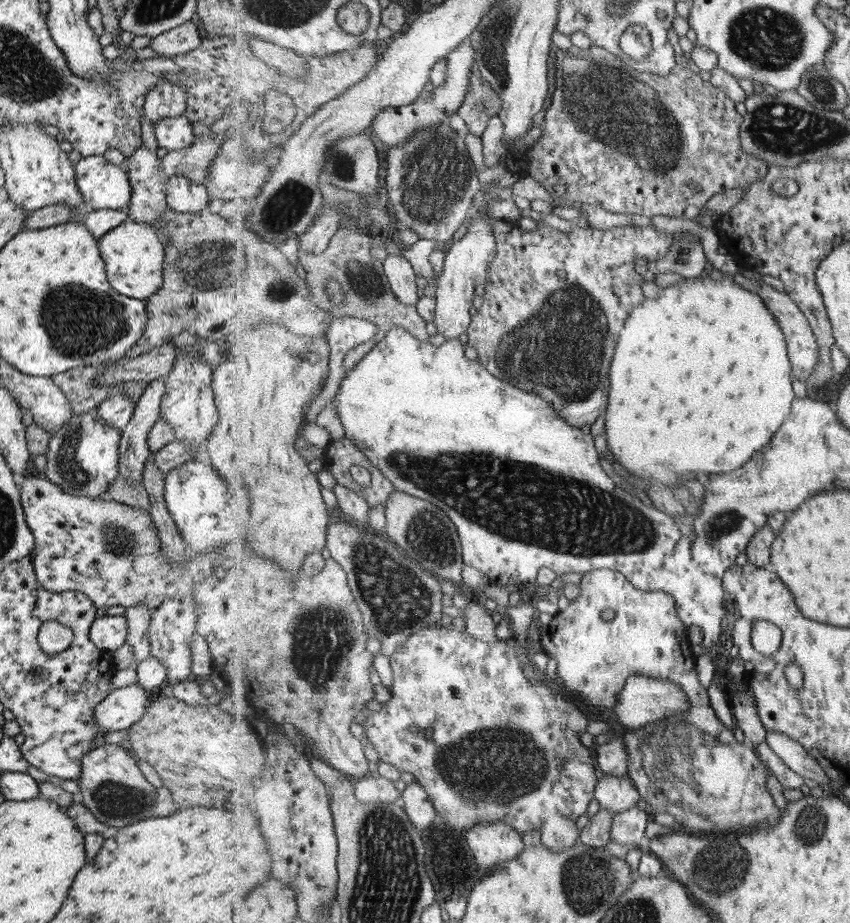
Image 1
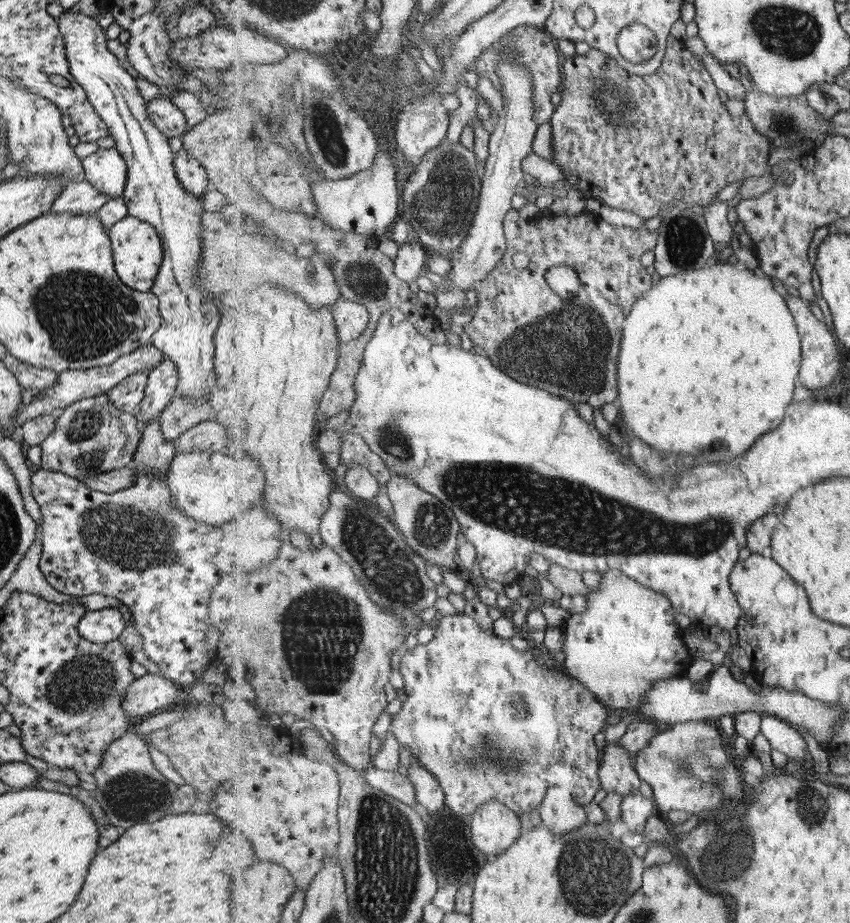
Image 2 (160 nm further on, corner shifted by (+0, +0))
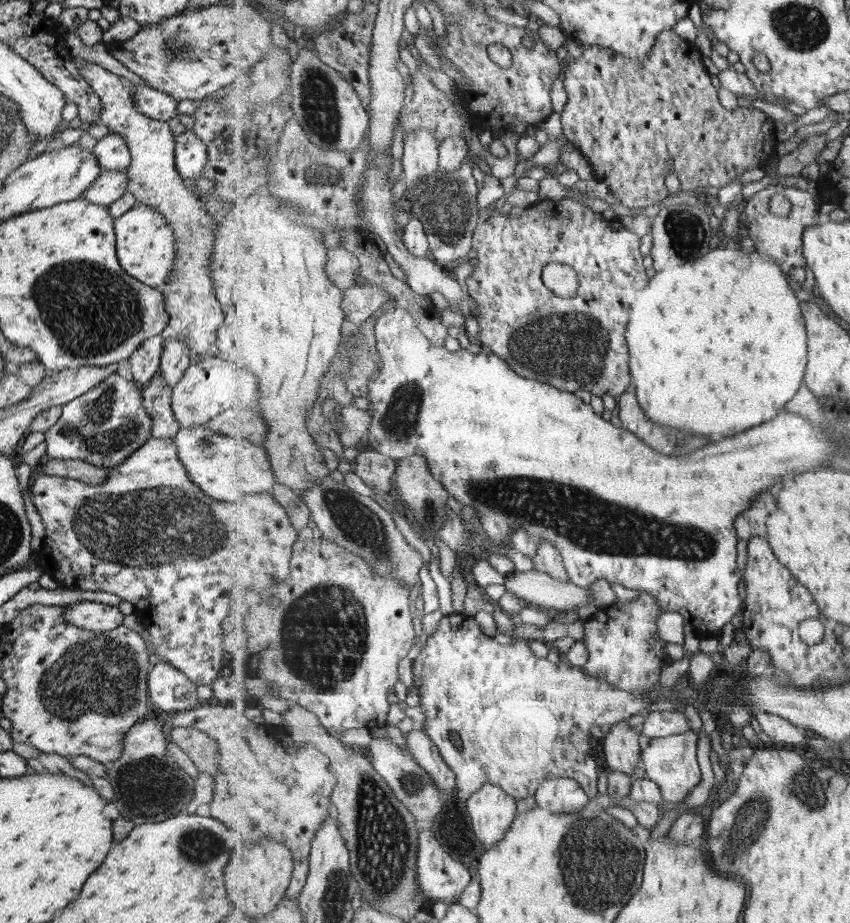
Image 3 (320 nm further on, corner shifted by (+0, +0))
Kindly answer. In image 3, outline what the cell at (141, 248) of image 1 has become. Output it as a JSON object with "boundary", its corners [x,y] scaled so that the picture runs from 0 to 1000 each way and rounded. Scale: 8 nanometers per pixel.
{"boundary":[[[159,221],[133,239],[135,271],[140,288],[156,301],[176,311],[192,307],[205,285],[204,248],[180,224]]]}

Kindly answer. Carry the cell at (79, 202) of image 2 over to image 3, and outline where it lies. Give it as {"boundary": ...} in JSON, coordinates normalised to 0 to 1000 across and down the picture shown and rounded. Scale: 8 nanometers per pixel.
{"boundary":[[[148,183],[144,185],[120,184],[94,213],[102,219],[127,223],[148,209],[149,192]]]}

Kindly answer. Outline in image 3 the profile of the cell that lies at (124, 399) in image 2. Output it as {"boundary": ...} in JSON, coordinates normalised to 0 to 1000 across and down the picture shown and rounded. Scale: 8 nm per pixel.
{"boundary":[[[191,362],[172,366],[149,388],[147,397],[154,414],[168,423],[178,414],[178,406],[186,401],[191,380]]]}

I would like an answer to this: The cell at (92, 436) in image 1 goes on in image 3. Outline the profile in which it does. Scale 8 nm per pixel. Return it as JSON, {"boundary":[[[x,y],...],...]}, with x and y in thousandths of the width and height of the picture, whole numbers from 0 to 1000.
{"boundary":[[[147,401],[133,402],[114,418],[72,440],[69,454],[52,468],[53,494],[58,498],[95,498],[129,508],[173,478],[178,453],[168,444],[167,423],[151,407]]]}

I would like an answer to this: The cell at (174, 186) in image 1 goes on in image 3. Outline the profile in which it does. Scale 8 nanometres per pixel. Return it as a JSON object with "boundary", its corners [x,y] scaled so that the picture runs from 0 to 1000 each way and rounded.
{"boundary":[[[226,142],[205,147],[205,183],[214,194],[229,195],[242,177],[241,155]]]}

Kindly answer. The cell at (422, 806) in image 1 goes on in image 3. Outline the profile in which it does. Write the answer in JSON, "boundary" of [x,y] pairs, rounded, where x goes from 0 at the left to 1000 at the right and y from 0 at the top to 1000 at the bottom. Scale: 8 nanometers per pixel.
{"boundary":[[[500,787],[484,790],[478,795],[478,806],[489,824],[509,842],[519,856],[534,857],[538,840],[522,822],[518,810],[509,804]]]}

